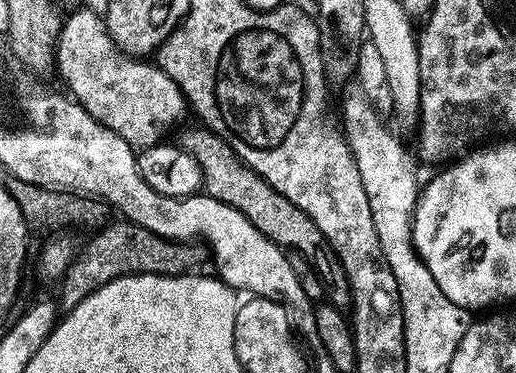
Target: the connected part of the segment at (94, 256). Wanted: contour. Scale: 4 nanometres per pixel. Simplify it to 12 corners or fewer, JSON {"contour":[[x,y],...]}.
{"contour":[[121,219],[106,224],[59,285],[73,313],[121,277],[186,276],[184,244]]}

